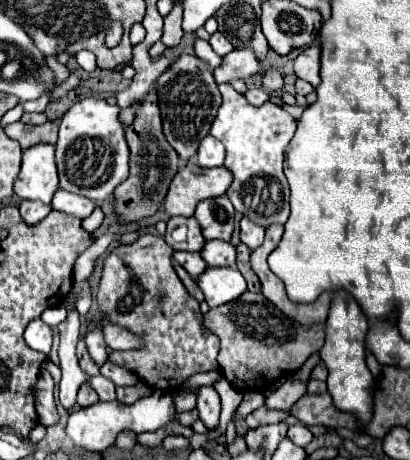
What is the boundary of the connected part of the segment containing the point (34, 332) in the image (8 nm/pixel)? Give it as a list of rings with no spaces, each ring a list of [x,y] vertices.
[[[40,318],[32,320],[30,326],[26,328],[24,332],[24,340],[26,344],[36,350],[36,352],[42,352],[42,354],[50,354],[52,350],[52,328],[48,324],[44,324]]]

